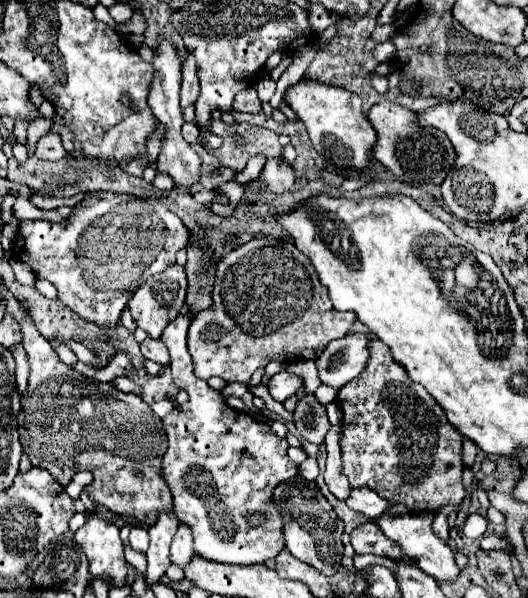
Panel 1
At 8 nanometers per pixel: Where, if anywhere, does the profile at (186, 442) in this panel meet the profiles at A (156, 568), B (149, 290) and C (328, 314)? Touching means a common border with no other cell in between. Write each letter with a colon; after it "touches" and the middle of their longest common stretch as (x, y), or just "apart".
A: touches (176, 515)
B: touches (169, 323)
C: touches (189, 353)

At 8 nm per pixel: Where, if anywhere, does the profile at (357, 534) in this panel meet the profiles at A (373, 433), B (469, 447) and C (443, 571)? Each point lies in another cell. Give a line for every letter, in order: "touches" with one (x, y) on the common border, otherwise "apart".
A: apart
B: apart
C: touches (393, 541)

